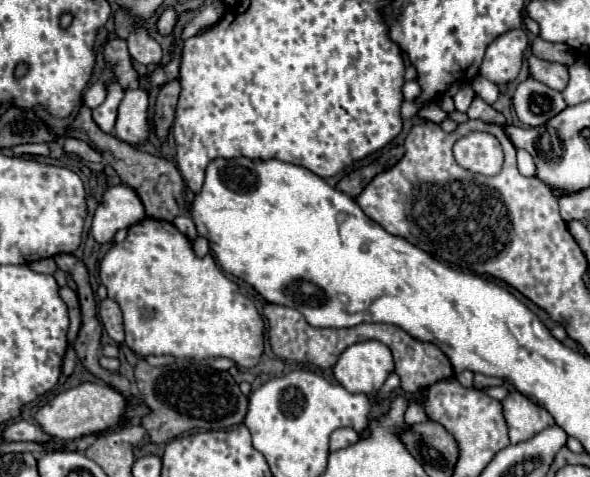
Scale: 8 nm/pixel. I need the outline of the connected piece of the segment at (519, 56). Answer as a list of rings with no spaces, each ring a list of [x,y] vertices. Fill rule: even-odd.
[[[521,28],[501,34],[489,44],[479,74],[497,84],[507,84],[515,80],[523,66],[523,52],[527,46],[527,34]]]

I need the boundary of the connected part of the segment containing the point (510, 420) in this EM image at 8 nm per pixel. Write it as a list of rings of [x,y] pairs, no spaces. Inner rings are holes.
[[[511,390],[501,404],[503,404],[503,414],[509,426],[511,444],[525,442],[535,434],[539,434],[541,430],[555,424],[553,418],[543,418],[541,406],[537,406],[517,390]]]

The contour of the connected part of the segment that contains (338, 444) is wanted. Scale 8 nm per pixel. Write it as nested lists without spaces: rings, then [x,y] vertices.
[[[337,428],[331,434],[331,452],[347,448],[347,446],[351,446],[355,442],[359,442],[359,434],[353,428]]]

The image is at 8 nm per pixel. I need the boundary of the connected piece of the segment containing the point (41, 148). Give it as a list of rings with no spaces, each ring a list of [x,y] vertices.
[[[19,144],[13,148],[13,152],[17,156],[21,154],[31,154],[31,156],[49,156],[49,148],[47,144]]]

